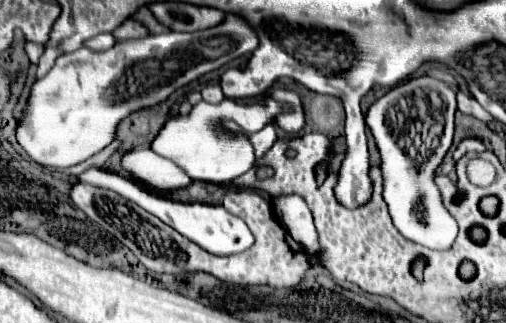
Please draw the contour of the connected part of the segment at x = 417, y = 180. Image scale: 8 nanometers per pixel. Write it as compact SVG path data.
M412 78L376 100L366 114L366 124L382 156L382 196L394 226L398 226L404 238L432 250L448 250L458 234L458 224L442 206L440 192L432 180L436 166L452 144L454 112L456 92L450 84L436 78Z

